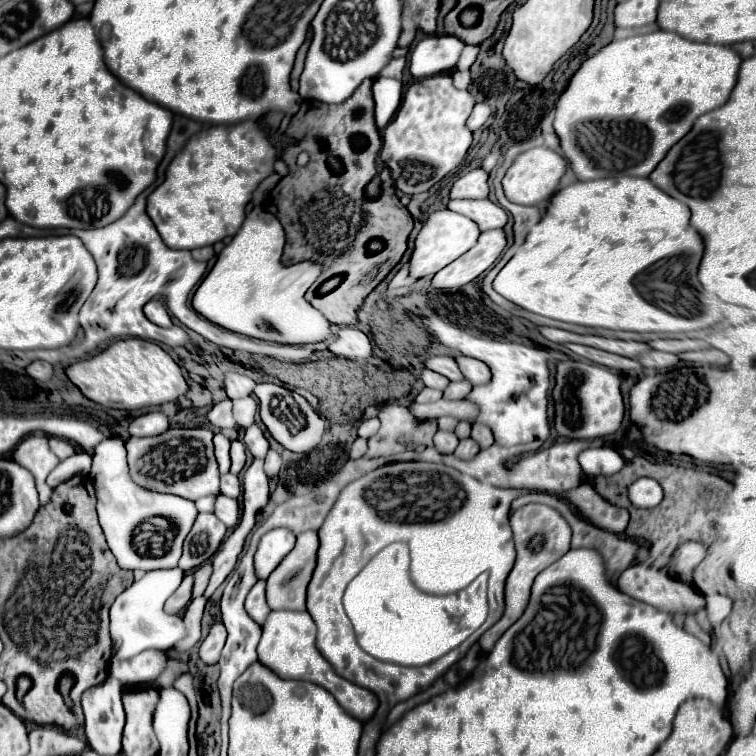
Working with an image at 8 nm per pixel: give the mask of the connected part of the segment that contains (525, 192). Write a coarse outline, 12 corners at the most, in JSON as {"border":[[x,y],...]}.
{"border":[[546,146],[522,152],[502,180],[514,204],[540,204],[566,174]]}

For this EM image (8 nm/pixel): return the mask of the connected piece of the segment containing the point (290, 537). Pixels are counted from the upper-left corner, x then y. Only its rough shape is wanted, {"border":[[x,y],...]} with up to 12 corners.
{"border":[[288,528],[260,538],[254,556],[256,576],[268,578],[294,548]]}

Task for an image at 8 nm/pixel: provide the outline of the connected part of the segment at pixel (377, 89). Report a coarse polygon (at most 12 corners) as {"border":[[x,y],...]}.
{"border":[[374,80],[374,112],[380,130],[398,110],[399,80]]}

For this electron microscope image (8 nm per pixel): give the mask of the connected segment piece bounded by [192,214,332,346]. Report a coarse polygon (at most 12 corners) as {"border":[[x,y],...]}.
{"border":[[246,216],[194,292],[230,332],[294,346],[332,324],[304,298],[312,262],[284,228]]}

